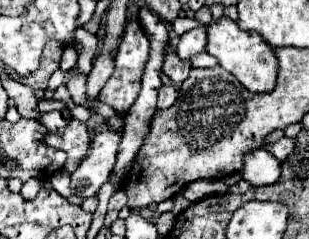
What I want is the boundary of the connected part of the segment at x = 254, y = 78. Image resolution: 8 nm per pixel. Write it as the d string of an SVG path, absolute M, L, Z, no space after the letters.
M222 18L208 26L206 52L212 54L222 68L232 72L246 90L254 94L266 94L274 90L278 78L278 58L274 54L274 48L268 42L264 42L264 38L258 32L242 32L236 26L236 22Z

